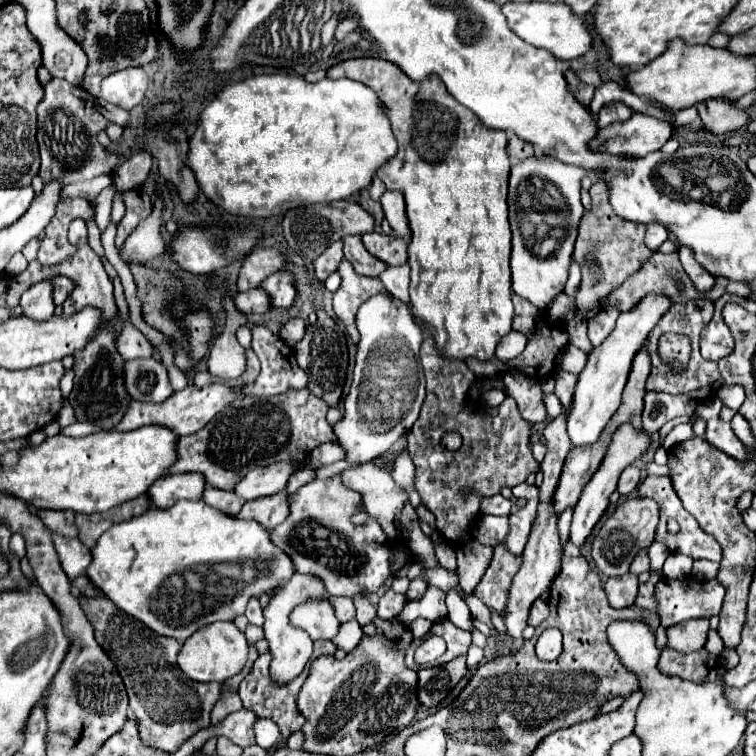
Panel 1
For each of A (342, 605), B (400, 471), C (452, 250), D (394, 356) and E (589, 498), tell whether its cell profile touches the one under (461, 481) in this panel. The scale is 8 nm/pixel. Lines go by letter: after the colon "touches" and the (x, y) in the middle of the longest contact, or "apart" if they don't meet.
A: apart
B: touches (415, 476)
C: touches (440, 353)
D: touches (425, 381)
E: apart

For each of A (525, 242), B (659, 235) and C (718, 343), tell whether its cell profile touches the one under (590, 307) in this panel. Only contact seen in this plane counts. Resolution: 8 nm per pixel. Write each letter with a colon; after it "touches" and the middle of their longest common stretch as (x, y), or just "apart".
A: touches (576, 235)
B: touches (644, 240)
C: apart

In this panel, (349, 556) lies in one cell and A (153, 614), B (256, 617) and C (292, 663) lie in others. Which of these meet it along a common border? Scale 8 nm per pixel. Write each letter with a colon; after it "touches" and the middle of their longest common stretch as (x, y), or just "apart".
A: touches (281, 551)
B: apart
C: touches (317, 577)

